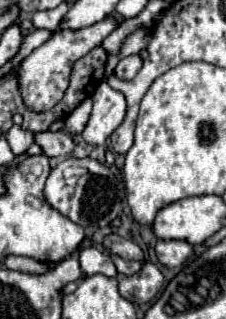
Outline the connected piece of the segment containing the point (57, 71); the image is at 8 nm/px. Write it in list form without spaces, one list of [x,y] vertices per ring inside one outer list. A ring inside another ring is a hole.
[[[105,16],[101,22],[95,22],[87,28],[59,30],[43,46],[33,50],[19,66],[19,82],[21,82],[21,94],[23,94],[25,106],[33,112],[51,110],[63,98],[65,88],[69,86],[69,72],[71,72],[73,62],[85,56],[95,46],[99,46],[115,28],[117,28],[115,18]]]

